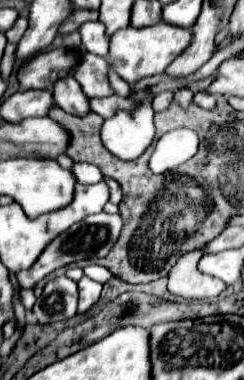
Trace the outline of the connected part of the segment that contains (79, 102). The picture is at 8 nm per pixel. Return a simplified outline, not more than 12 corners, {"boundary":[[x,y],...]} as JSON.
{"boundary":[[74,78],[58,80],[54,102],[68,114],[90,112],[90,98]]}

